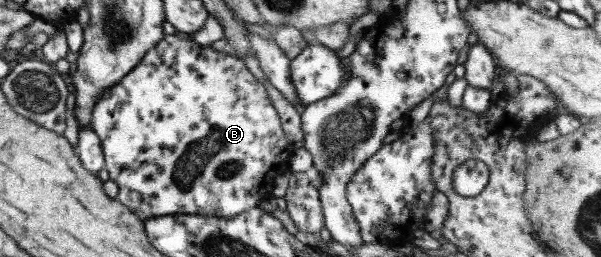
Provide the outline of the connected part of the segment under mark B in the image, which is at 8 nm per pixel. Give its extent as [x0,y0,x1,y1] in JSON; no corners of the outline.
[90,35,295,220]

